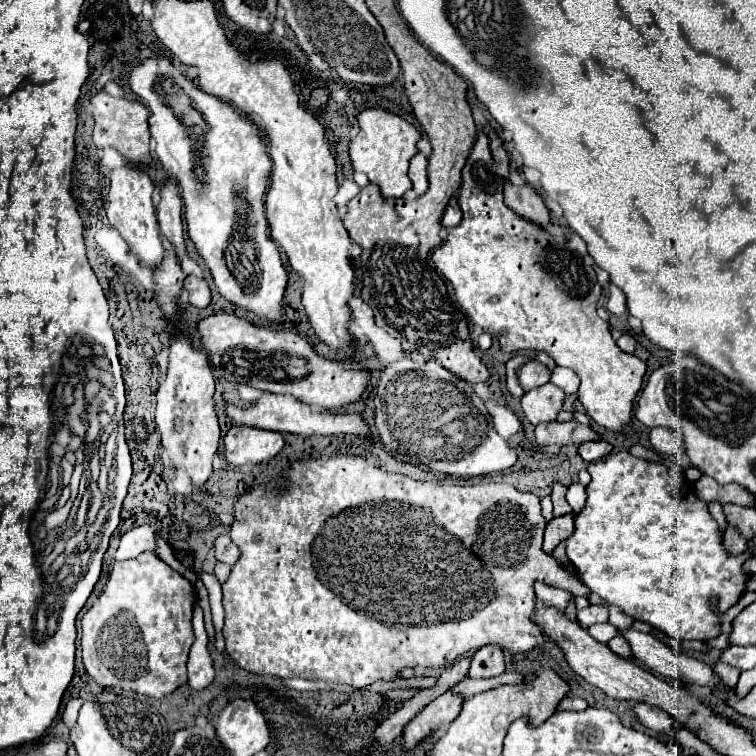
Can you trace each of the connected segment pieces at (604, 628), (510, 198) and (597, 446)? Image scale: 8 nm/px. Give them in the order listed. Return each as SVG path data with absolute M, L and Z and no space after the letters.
M595 624L595 626L591 626L591 636L597 640L597 642L601 642L601 644L607 644L613 636L615 636L615 626L613 624Z
M507 184L505 186L505 202L511 210L515 210L515 214L519 214L521 218L527 218L529 222L535 222L539 226L543 226L543 230L547 230L549 226L549 210L545 208L543 200L537 196L537 192L531 186L513 186Z
M599 440L599 442L583 442L583 444L577 448L579 456L581 456L585 462L595 462L595 460L607 456L611 450L613 450L613 446L611 446L609 442L603 442L603 440Z

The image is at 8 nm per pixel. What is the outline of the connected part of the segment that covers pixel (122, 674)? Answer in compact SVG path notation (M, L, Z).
M145 552L139 558L115 562L109 582L93 604L93 608L83 616L81 622L81 648L83 664L89 676L103 688L109 690L133 690L151 698L163 698L175 688L187 682L187 658L195 634L191 628L193 604L197 602L197 592L187 578L167 566L153 552Z

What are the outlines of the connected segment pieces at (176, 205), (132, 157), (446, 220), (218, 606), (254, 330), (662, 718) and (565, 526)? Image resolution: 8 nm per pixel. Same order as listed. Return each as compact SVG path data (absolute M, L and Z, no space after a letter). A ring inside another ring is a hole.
M173 180L165 182L161 186L161 202L157 206L157 220L161 226L161 234L173 242L177 248L177 256L181 258L185 254L185 238L183 238L183 222L181 222L181 198L179 188Z
M99 92L91 98L89 102L89 114L95 120L93 128L93 142L97 148L113 146L121 152L121 156L127 162L133 164L149 164L151 154L149 154L149 124L147 124L147 108L137 102L137 100L127 100L127 98L115 98L105 92Z
M451 198L445 212L443 212L443 218L441 218L441 226L445 228L453 228L461 222L461 210L459 210L459 204L457 204L457 198Z
M202 572L201 580L209 593L209 604L212 614L212 621L216 630L215 647L217 650L227 657L225 651L225 640L222 635L224 625L224 609L222 605L222 590L221 584L214 574Z
M213 314L209 318L203 318L199 322L199 334L203 336L201 348L207 350L209 360L213 362L215 368L219 368L219 362L221 362L223 376L229 376L231 382L243 382L243 384L259 388L263 392L291 394L309 406L337 410L337 408L343 408L347 404L353 404L363 396L363 392L367 390L369 378L371 378L371 372L367 366L361 366L355 360L353 362L339 362L339 360L319 356L313 350L313 346L295 332L273 332L269 328L255 326L255 324L247 322L245 318L237 318L233 314Z
M635 704L633 712L637 714L639 722L643 726L647 726L649 730L669 734L671 728L673 728L673 718L661 708L655 708L655 706L649 706L649 704Z
M567 514L567 516L559 516L559 518L553 518L549 524L547 524L547 536L545 536L545 542L543 542L543 550L553 556L553 548L569 538L569 534L573 532L573 514Z

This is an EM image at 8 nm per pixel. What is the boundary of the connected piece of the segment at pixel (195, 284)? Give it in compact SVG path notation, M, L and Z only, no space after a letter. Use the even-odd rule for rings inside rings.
M189 276L185 280L185 290L189 292L189 302L197 308L207 308L211 302L211 290L207 286L207 282L197 280L195 276Z

